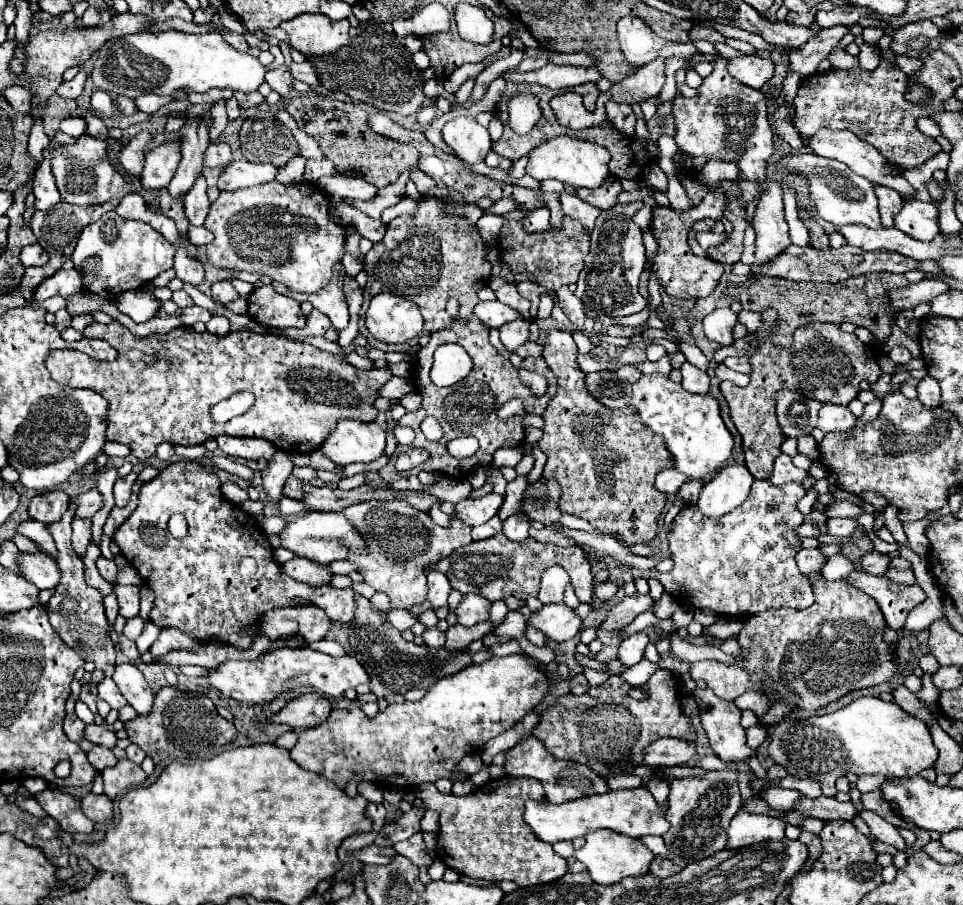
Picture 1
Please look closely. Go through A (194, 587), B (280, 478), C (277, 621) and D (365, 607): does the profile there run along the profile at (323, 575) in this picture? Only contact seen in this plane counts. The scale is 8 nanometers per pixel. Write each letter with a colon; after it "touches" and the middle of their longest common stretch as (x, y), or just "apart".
A: touches (300, 580)
B: apart
C: apart
D: apart

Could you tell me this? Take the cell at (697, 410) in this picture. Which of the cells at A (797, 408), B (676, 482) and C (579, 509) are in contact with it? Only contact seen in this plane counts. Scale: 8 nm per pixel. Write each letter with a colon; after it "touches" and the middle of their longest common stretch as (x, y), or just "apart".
A: apart
B: touches (681, 473)
C: touches (655, 432)

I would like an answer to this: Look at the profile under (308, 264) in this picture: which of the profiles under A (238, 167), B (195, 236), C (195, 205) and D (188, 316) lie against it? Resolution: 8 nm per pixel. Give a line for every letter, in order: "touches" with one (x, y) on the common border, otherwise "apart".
A: touches (248, 186)
B: touches (211, 232)
C: touches (207, 215)
D: apart

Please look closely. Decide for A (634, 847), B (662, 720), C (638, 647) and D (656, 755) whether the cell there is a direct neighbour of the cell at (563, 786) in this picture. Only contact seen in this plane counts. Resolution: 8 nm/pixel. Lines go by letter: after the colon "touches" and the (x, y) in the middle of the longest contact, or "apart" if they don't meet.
A: apart
B: touches (565, 759)
C: apart
D: apart

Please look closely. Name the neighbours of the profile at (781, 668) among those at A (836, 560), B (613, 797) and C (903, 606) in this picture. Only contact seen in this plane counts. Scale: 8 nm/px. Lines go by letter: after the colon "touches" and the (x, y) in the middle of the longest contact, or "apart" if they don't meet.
A: touches (824, 576)
B: apart
C: touches (869, 596)

